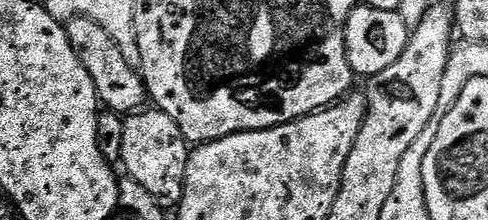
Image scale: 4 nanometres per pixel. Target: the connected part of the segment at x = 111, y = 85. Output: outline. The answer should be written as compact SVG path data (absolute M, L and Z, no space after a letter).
M72 19L65 24L66 36L72 49L80 57L84 69L92 77L98 90L98 97L103 108L119 113L133 113L145 108L148 103L146 83L135 68L129 67L124 61L124 53L120 53L120 45L96 25L91 19Z

